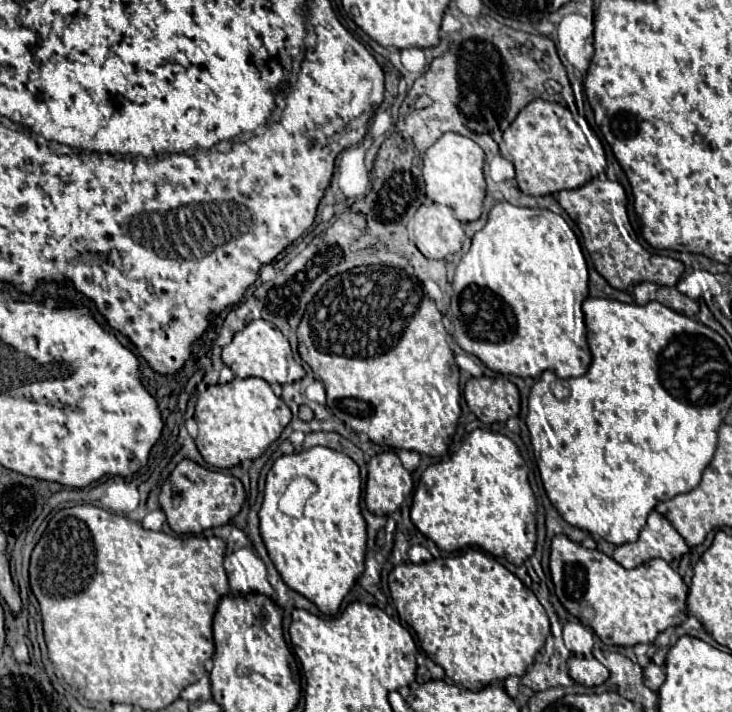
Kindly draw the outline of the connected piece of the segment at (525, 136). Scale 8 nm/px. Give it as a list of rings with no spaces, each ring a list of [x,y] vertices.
[[[543,99],[531,101],[502,133],[499,151],[515,165],[515,179],[525,195],[551,195],[563,189],[577,189],[595,179],[607,167],[599,127],[593,113],[582,116]]]

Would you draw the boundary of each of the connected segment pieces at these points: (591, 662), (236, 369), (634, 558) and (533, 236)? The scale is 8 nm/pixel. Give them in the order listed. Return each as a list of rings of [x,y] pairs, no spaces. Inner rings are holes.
[[[571,657],[569,659],[569,675],[575,679],[579,685],[585,687],[597,687],[603,685],[609,677],[607,667],[603,667],[597,659],[579,659]]]
[[[263,319],[251,321],[243,331],[235,333],[233,341],[223,347],[221,359],[227,367],[231,367],[231,371],[237,377],[261,377],[271,385],[295,383],[305,377],[305,369],[293,359],[289,341],[283,337],[283,333],[275,325],[269,325],[269,321],[263,321]]]
[[[651,511],[647,517],[645,527],[639,533],[639,539],[635,543],[619,545],[613,553],[613,559],[625,567],[633,569],[649,559],[663,559],[669,565],[677,563],[685,553],[689,551],[683,537],[677,533],[677,529],[657,511]]]
[[[501,201],[489,211],[487,225],[475,233],[469,253],[461,257],[455,271],[449,317],[455,327],[457,343],[491,371],[503,375],[537,379],[543,371],[553,371],[561,379],[581,377],[591,365],[591,351],[581,311],[581,303],[589,295],[587,285],[589,275],[583,248],[561,215],[549,209],[529,209]]]

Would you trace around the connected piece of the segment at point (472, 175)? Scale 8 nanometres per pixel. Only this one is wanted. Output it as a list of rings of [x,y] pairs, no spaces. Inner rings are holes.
[[[445,133],[443,137],[437,139],[437,143],[433,143],[427,149],[423,159],[423,179],[425,179],[427,197],[435,203],[449,205],[461,223],[479,219],[485,197],[483,163],[485,163],[485,153],[475,141],[459,133]]]

